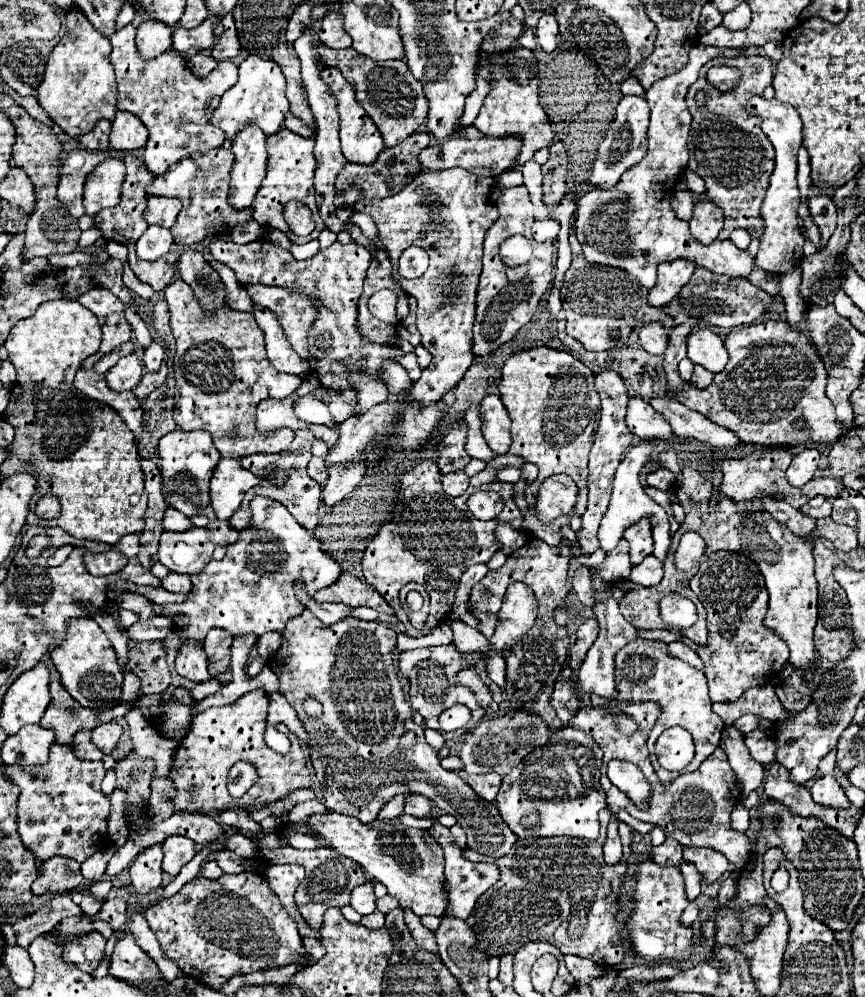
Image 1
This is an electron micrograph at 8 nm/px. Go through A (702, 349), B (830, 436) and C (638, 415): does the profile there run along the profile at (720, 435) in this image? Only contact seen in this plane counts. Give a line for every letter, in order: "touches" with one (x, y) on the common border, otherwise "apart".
A: apart
B: touches (709, 419)
C: touches (664, 418)

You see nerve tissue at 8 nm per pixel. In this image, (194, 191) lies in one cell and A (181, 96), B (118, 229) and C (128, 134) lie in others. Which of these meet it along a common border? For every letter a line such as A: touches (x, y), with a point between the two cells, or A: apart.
A: touches (188, 157)
B: touches (146, 186)
C: apart

